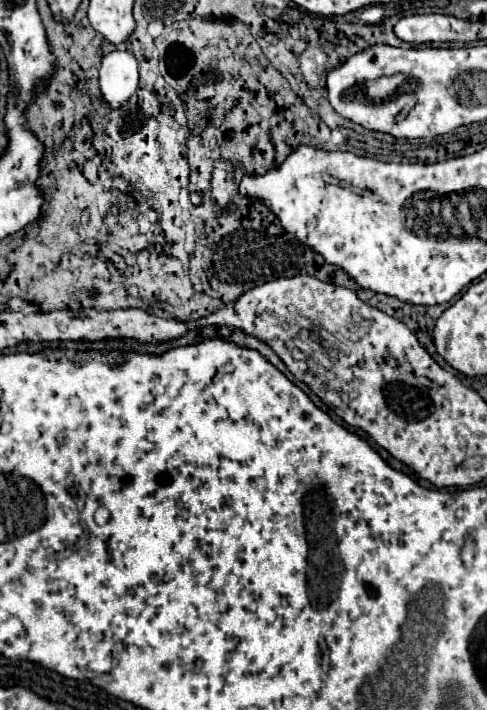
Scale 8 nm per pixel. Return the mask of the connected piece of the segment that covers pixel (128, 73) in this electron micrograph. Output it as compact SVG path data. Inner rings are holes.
M113 51L103 57L99 71L99 85L103 101L109 109L123 107L139 83L139 67L129 51Z

